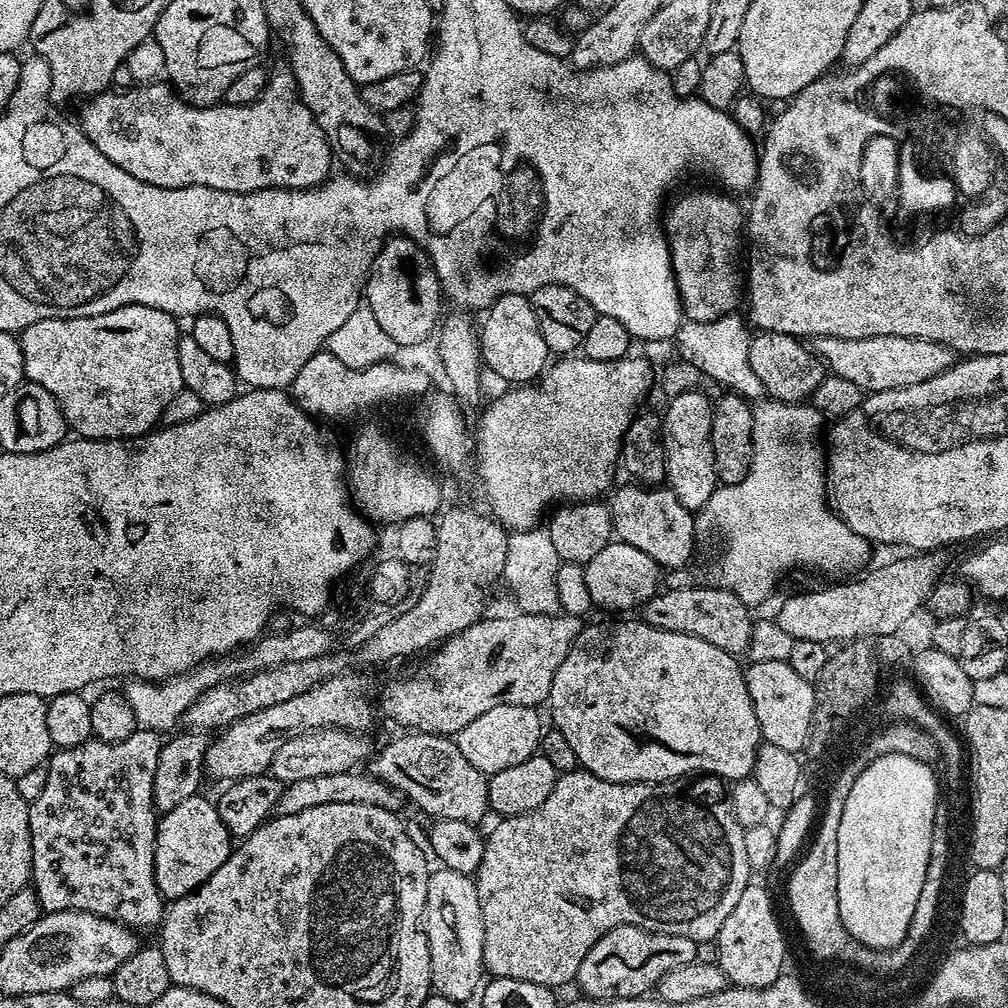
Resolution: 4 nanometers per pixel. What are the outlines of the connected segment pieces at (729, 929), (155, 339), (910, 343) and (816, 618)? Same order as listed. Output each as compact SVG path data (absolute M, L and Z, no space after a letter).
M750 882L738 898L738 906L722 922L722 930L717 934L716 945L720 947L720 969L728 976L729 985L737 988L764 988L773 984L785 971L784 955L788 948L784 945L784 932L780 920L772 909L772 896L756 882Z
M127 304L97 316L34 320L19 333L25 377L42 386L58 402L64 423L85 440L122 440L153 431L170 398L184 387L178 366L178 342L182 335L177 317L150 306Z
M821 336L814 351L824 361L827 371L847 378L866 394L885 392L895 388L926 382L957 363L958 353L945 344L909 336L871 336L870 338L834 338Z
M936 550L904 555L908 556L849 579L852 580L849 584L832 584L817 592L800 592L797 596L786 597L774 613L776 624L796 640L827 645L831 645L832 640L847 642L862 635L899 633L903 624L919 608L921 611L925 607L930 590L942 579L940 571L944 568L941 553Z

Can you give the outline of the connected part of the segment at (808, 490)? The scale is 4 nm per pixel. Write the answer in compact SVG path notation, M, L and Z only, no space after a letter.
M764 398L760 405L757 403L753 407L750 470L742 482L717 486L714 494L710 494L710 502L706 502L702 510L724 539L720 557L709 566L704 576L705 585L730 590L738 594L744 604L755 606L775 590L776 583L791 568L809 564L824 572L856 574L865 567L869 541L854 534L854 530L840 519L826 499L826 456L822 451L820 420L821 412L808 402L787 404L785 400Z

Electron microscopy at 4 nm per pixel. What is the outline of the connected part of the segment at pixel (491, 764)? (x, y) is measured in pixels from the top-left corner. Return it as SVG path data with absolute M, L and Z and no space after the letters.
M499 704L494 710L486 710L486 714L478 714L470 726L457 732L454 739L458 750L462 750L466 762L474 766L474 770L491 777L498 770L506 770L509 766L518 766L518 762L526 762L526 758L537 755L542 739L540 716L536 708L526 706L510 706Z

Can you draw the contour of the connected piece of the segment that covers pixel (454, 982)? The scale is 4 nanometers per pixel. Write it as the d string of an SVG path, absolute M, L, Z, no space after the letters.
M443 866L437 869L428 877L424 907L432 987L441 996L467 1002L472 995L472 999L477 995L486 976L482 906L475 879L469 873L455 872Z

